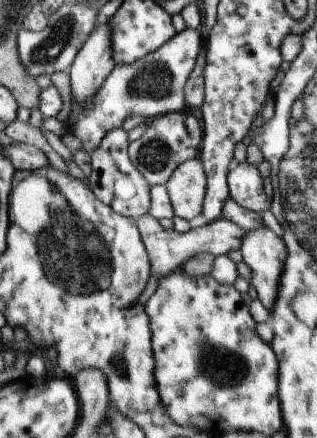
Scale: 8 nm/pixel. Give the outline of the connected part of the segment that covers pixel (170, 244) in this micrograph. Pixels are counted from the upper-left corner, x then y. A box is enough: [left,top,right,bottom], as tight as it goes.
[137,214,249,280]

